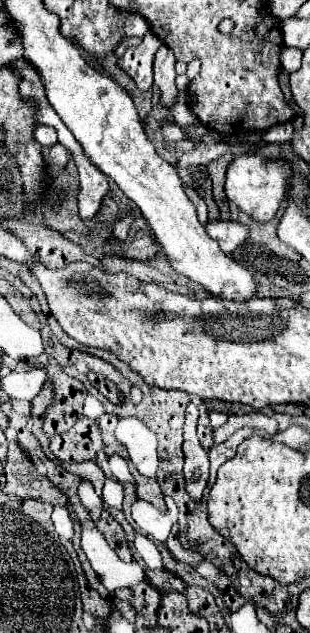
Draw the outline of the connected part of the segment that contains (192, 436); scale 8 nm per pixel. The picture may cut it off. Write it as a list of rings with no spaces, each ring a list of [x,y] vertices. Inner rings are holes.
[[[191,401],[185,415],[185,431],[183,431],[183,453],[185,453],[185,483],[187,493],[199,501],[199,493],[207,487],[209,479],[209,457],[197,439],[197,403]]]

